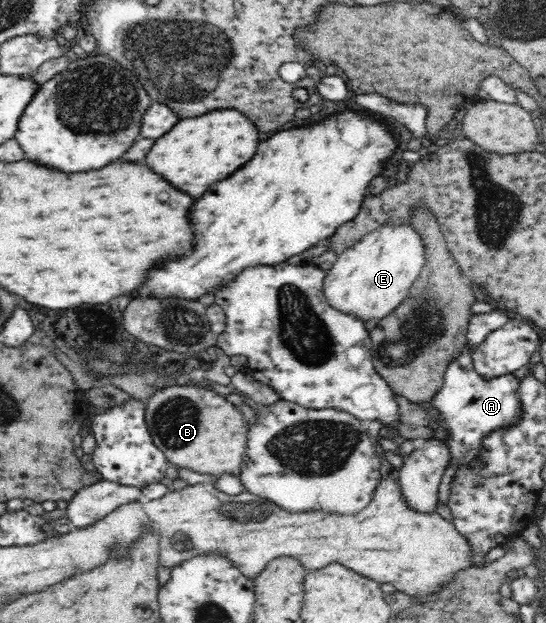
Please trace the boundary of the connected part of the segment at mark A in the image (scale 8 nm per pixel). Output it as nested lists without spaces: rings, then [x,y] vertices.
[[[499,310],[487,314],[474,314],[469,321],[469,332],[466,346],[454,362],[450,362],[444,375],[444,384],[430,401],[431,407],[439,412],[436,415],[437,425],[447,432],[444,444],[450,452],[449,465],[454,465],[456,471],[460,468],[473,468],[479,464],[482,440],[493,431],[517,426],[523,411],[519,396],[519,374],[508,374],[485,381],[475,370],[473,351],[481,345],[485,337],[496,329],[500,329],[509,319]]]

